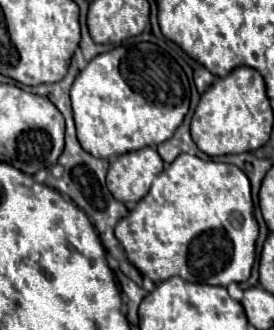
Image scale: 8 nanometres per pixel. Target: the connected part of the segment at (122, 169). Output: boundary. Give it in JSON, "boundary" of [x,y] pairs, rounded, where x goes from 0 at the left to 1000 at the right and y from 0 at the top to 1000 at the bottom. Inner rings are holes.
{"boundary":[[[529,445],[485,464],[456,464],[405,488],[391,524],[391,567],[412,597],[442,615],[500,615],[544,567],[558,542],[595,518],[595,482],[580,476],[566,445]]]}

